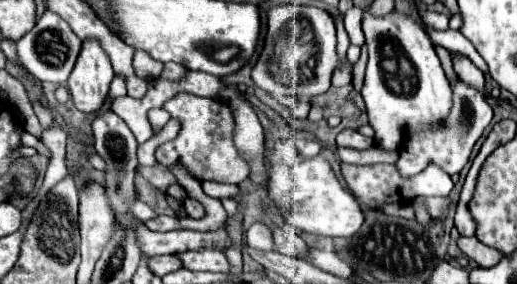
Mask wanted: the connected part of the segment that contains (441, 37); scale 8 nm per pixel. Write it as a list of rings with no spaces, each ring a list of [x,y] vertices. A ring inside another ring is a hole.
[[[428,29],[428,33],[430,33],[434,45],[440,45],[440,47],[452,51],[452,53],[466,55],[470,61],[474,61],[478,65],[478,69],[482,73],[488,73],[486,61],[478,55],[478,51],[474,49],[474,45],[460,31],[452,31],[452,29],[448,29],[448,31],[434,31],[434,29]]]

